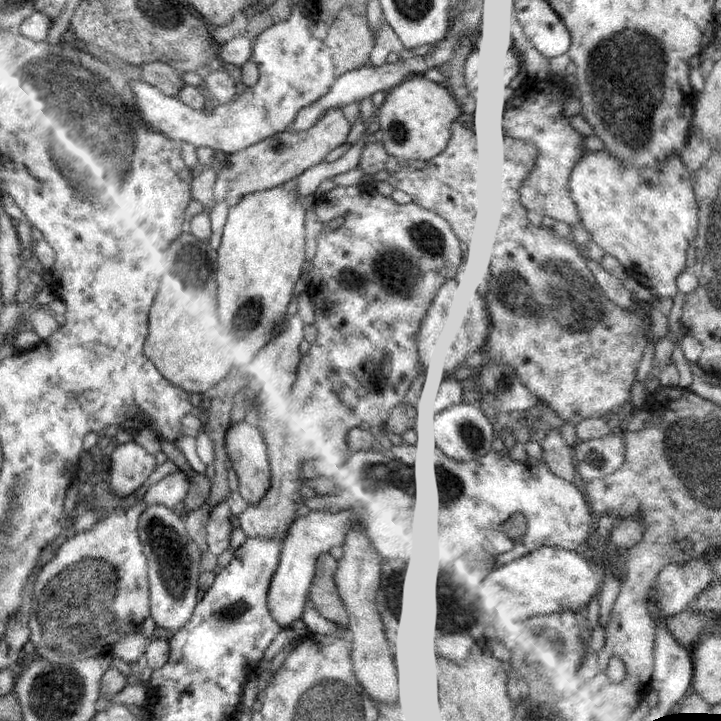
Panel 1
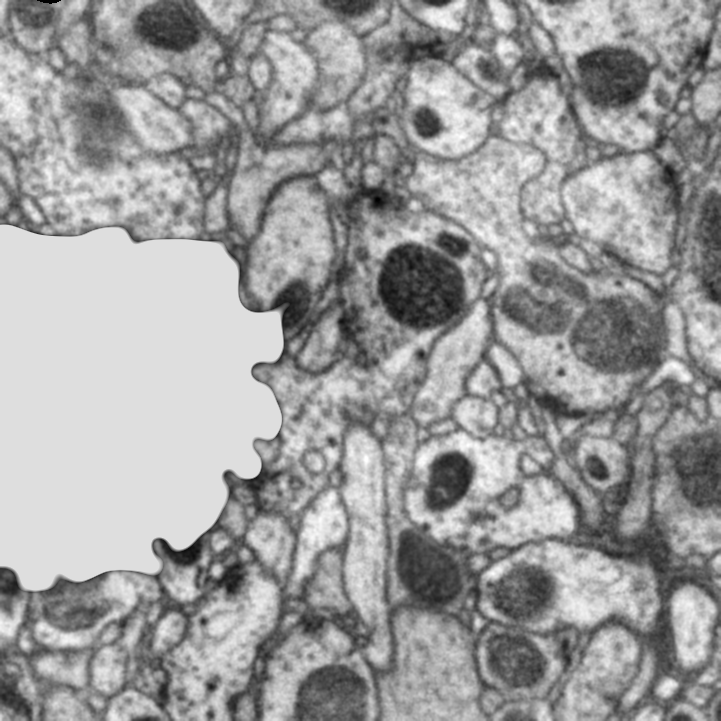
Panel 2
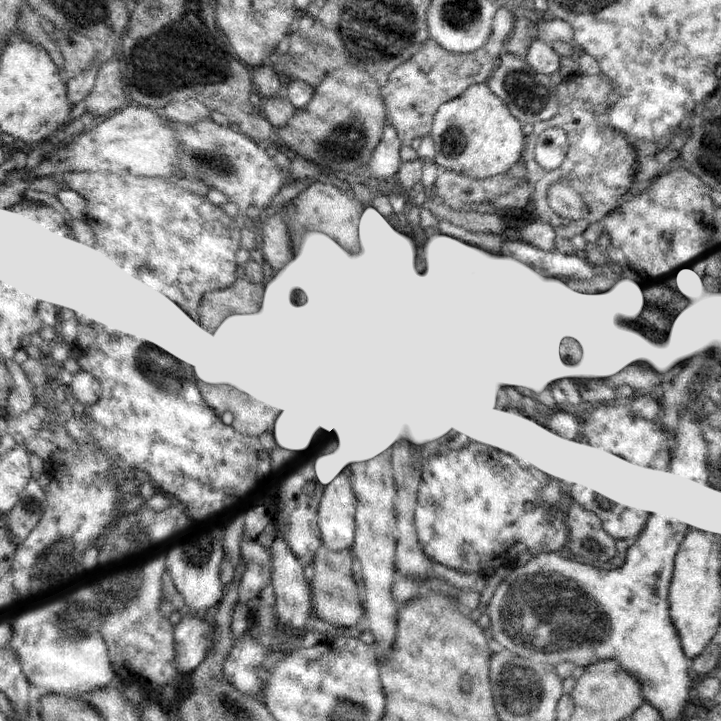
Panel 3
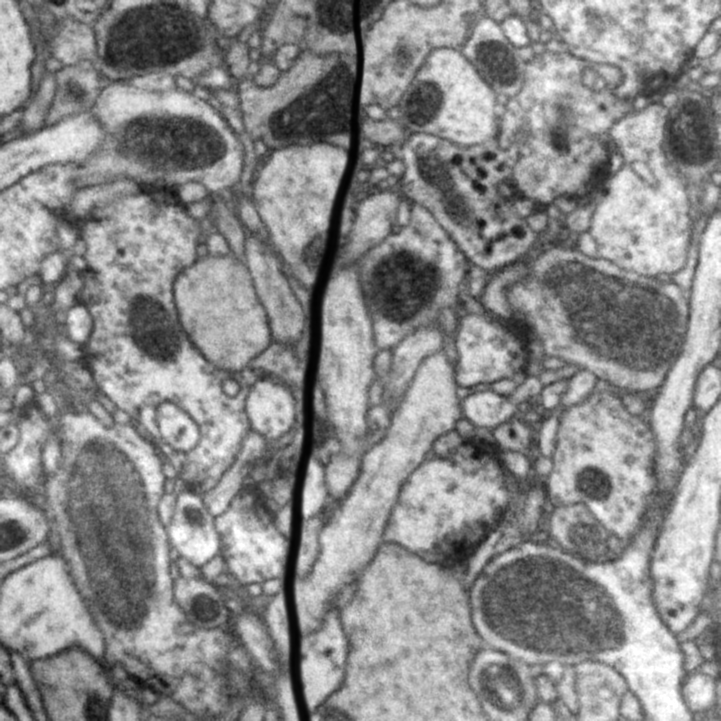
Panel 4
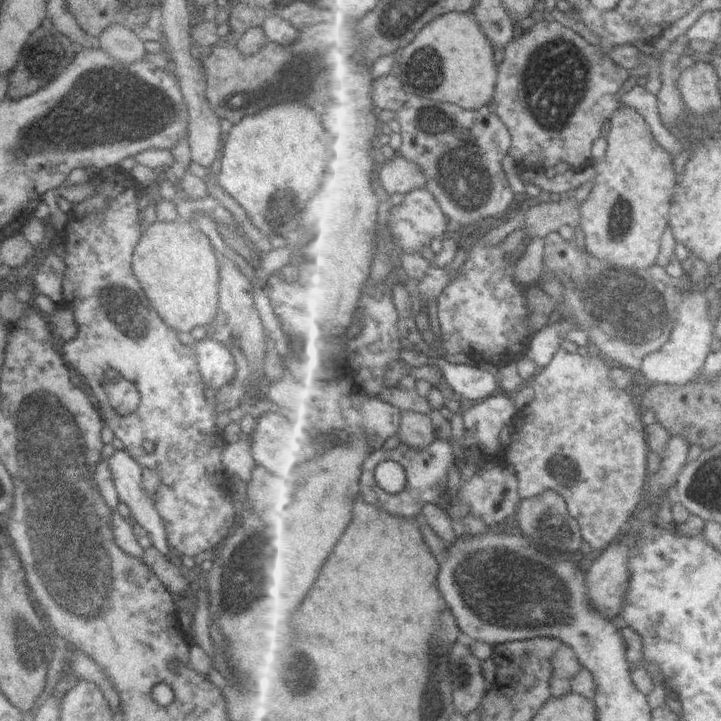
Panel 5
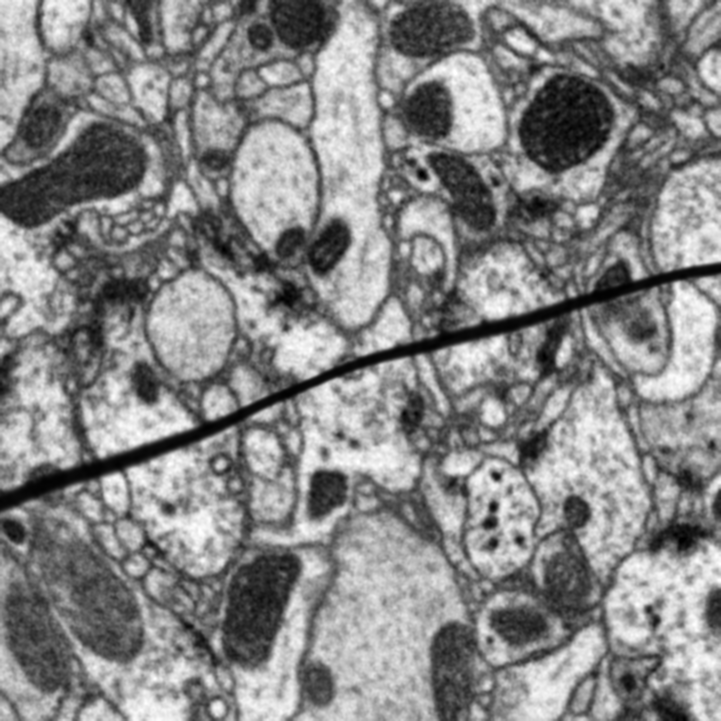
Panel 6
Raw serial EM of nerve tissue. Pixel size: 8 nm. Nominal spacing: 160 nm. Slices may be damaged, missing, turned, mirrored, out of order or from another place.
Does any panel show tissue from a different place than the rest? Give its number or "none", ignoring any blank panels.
none

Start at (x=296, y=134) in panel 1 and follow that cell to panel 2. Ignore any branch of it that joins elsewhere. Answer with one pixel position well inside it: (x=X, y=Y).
(x=260, y=171)

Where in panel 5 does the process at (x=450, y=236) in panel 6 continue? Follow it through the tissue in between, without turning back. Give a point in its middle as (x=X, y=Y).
(x=398, y=176)

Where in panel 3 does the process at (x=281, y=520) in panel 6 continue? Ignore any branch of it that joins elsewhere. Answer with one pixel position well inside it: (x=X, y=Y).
(x=336, y=599)

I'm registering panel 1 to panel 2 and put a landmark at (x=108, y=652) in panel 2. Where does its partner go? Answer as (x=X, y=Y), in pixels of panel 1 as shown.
(x=104, y=679)

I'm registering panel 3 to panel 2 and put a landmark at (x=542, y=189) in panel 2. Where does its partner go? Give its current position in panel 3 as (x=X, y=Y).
(x=566, y=207)

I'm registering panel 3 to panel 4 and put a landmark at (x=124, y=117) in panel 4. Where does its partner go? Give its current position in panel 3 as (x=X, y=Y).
(x=146, y=136)

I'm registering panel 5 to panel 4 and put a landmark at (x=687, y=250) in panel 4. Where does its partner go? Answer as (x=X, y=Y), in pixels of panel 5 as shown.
(x=670, y=234)

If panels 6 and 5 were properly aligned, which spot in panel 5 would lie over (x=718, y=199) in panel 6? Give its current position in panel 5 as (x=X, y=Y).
(x=717, y=159)

